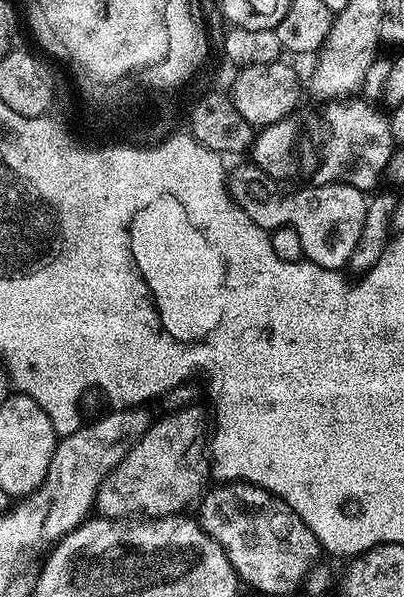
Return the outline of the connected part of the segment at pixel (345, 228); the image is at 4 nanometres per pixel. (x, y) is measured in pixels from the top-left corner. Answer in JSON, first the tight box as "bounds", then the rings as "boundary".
{"bounds":[238,183,368,270],"boundary":[[[346,183],[314,184],[299,192],[290,192],[287,196],[273,196],[270,190],[252,190],[250,200],[239,202],[238,205],[244,214],[248,214],[248,218],[252,218],[252,222],[256,222],[256,226],[267,230],[289,226],[300,234],[300,240],[314,236],[314,252],[310,252],[305,259],[322,268],[342,270],[349,265],[356,242],[360,242],[360,230],[364,230],[368,203],[367,193],[361,187],[353,188]]]}

